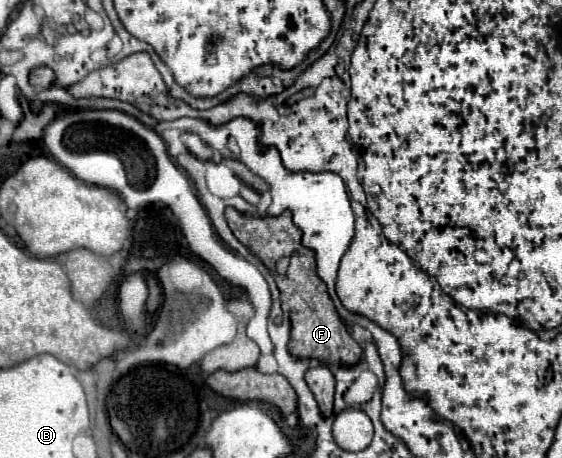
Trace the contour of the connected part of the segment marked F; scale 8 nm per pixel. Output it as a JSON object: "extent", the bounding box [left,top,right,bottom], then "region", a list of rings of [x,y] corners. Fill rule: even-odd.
{"extent":[226,209,362,367],"region":[[[226,209],[228,227],[234,231],[234,237],[248,247],[274,275],[280,289],[282,309],[290,311],[290,355],[298,359],[318,359],[324,365],[344,365],[354,367],[362,357],[362,347],[350,337],[346,325],[338,317],[332,299],[326,293],[326,283],[316,275],[314,251],[302,245],[302,231],[292,223],[292,213],[284,211],[278,217],[250,217],[242,215],[236,209]],[[286,257],[290,261],[284,275],[276,271],[276,263]]]}

